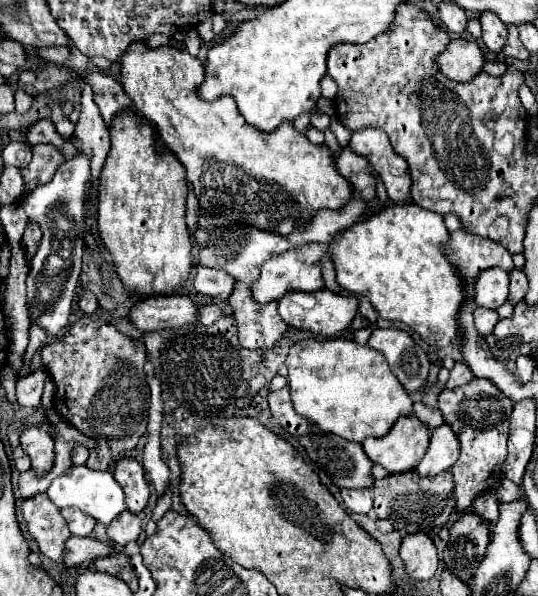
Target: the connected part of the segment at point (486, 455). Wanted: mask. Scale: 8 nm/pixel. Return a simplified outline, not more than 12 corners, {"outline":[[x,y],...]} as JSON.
{"outline":[[485,378],[441,390],[461,456],[455,510],[467,512],[507,460],[513,402]]}

